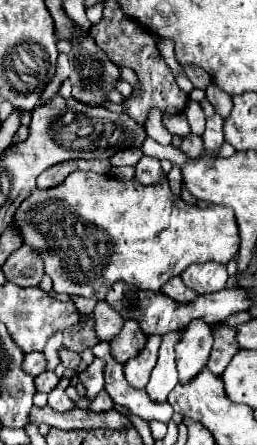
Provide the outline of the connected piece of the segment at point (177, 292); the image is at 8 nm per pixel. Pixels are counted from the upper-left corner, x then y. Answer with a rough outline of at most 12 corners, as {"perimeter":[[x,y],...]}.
{"perimeter":[[171,277],[161,293],[175,301],[189,303],[197,297],[183,285],[181,277]]}

